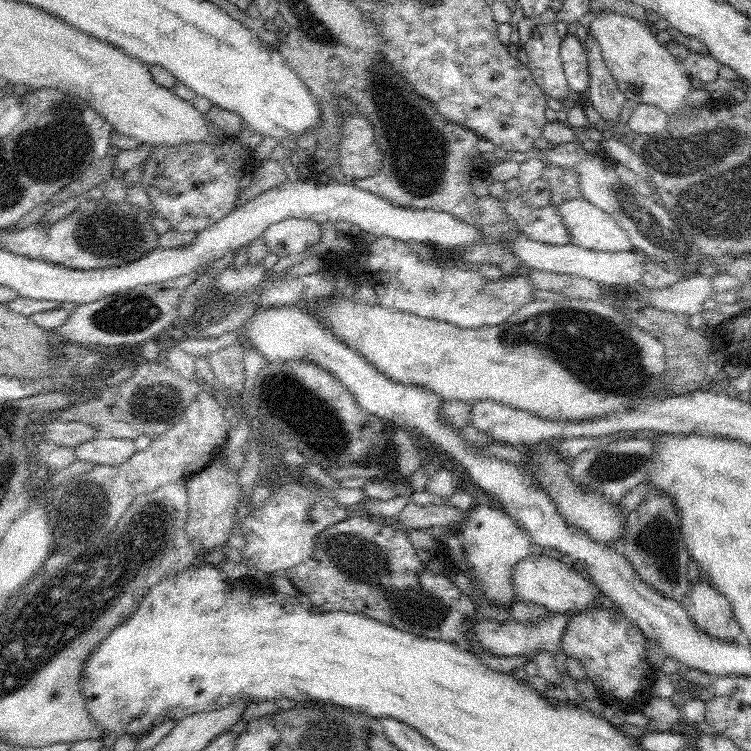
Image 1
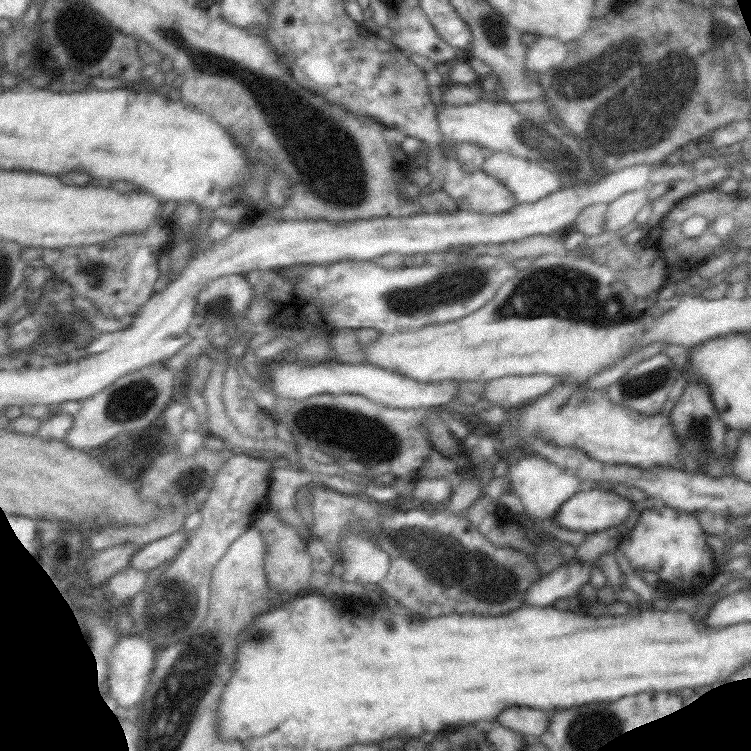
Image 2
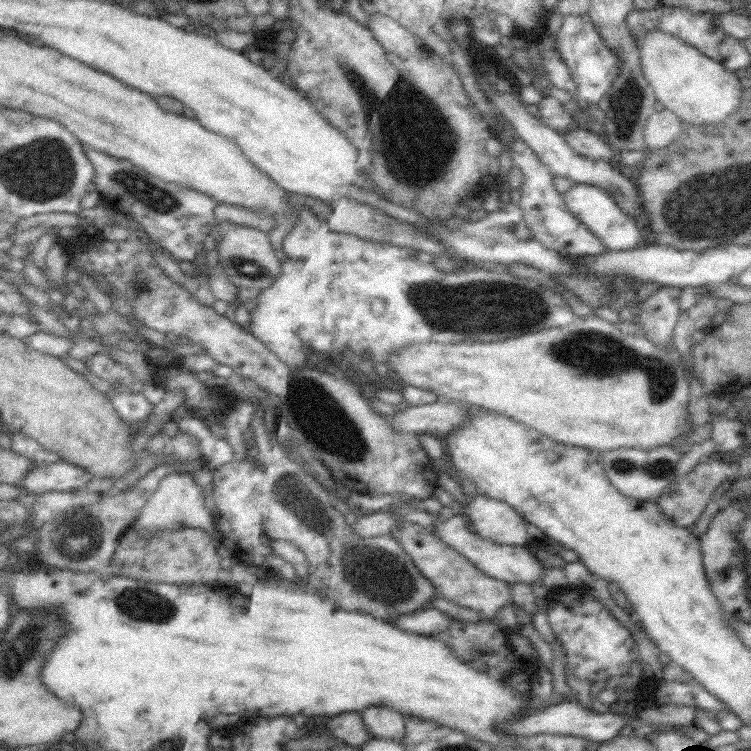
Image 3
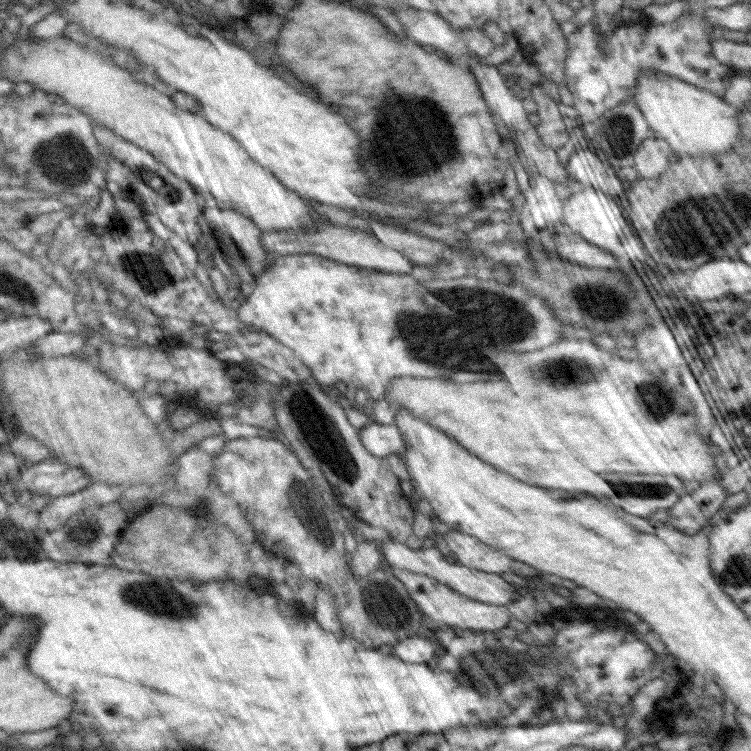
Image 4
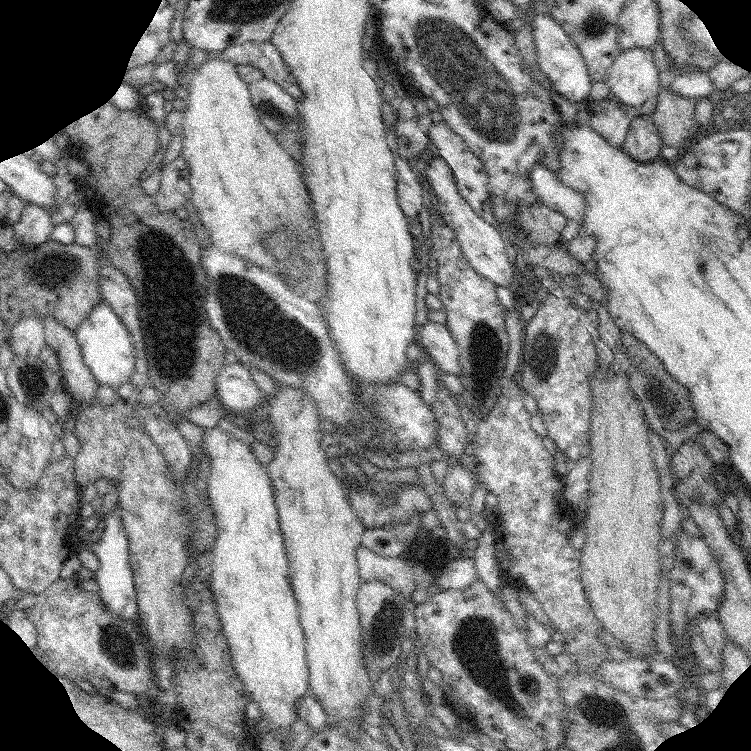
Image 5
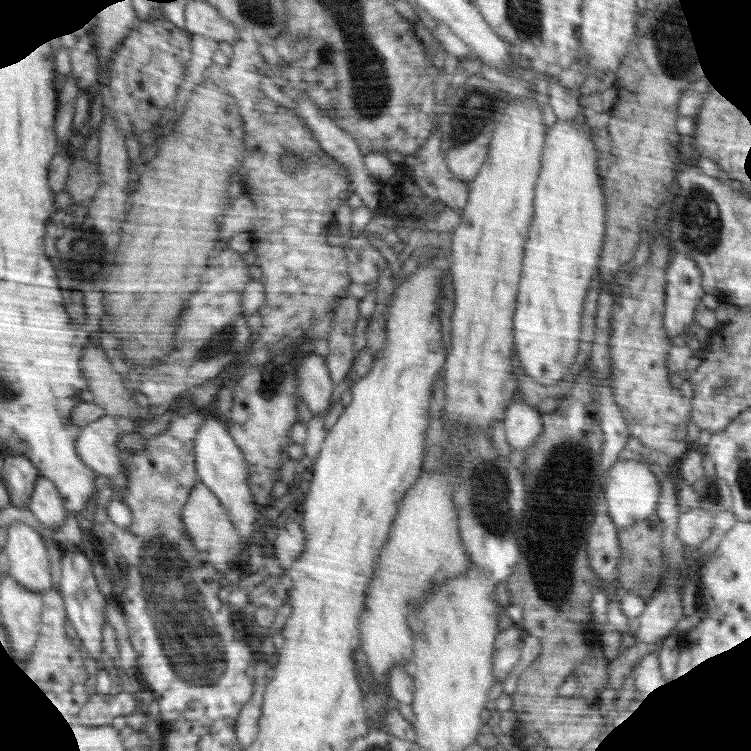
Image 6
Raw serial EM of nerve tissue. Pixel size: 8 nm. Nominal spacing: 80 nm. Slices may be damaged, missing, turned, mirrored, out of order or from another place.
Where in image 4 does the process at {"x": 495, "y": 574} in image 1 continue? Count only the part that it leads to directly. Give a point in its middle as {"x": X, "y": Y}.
{"x": 471, "y": 552}

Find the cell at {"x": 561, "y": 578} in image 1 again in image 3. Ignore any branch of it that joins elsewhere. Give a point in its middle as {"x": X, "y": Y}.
{"x": 512, "y": 564}

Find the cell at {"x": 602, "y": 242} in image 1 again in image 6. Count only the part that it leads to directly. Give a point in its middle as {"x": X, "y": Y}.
{"x": 633, "y": 493}

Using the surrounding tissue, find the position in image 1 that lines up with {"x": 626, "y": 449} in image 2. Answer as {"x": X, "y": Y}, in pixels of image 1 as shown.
{"x": 587, "y": 528}

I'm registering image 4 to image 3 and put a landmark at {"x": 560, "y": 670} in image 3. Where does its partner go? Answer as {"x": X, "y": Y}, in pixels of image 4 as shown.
{"x": 578, "y": 681}

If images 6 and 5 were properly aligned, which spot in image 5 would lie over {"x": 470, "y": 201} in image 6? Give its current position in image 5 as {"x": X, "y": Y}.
{"x": 359, "y": 569}

